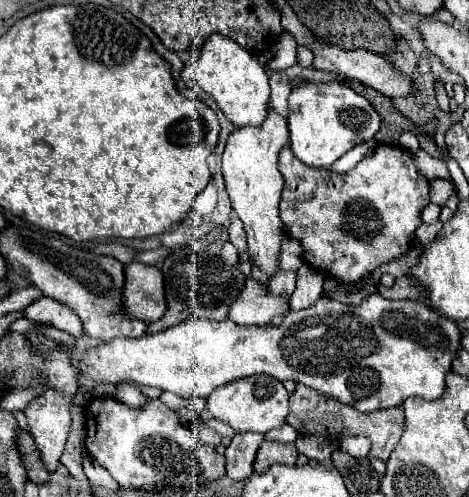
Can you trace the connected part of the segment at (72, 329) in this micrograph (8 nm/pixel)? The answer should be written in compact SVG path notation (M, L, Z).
M52 298L34 300L30 306L24 308L24 318L32 320L32 322L48 322L54 328L64 330L76 338L84 336L82 320L78 320L78 316L70 308L66 308L64 304L60 304Z

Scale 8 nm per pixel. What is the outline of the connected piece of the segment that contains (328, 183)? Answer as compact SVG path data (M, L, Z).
M380 144L354 170L344 174L310 168L302 164L288 146L284 146L278 158L278 170L284 176L280 218L286 234L300 240L304 248L302 256L308 264L344 284L358 282L382 264L388 264L406 254L414 242L416 228L422 224L422 210L430 202L428 180L414 166L414 156L400 146Z

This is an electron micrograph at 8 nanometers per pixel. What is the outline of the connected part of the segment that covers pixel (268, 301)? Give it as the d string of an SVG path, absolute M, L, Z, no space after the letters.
M248 280L240 296L232 302L228 310L228 320L240 326L264 326L276 314L286 314L288 302L274 298L264 286L254 280Z

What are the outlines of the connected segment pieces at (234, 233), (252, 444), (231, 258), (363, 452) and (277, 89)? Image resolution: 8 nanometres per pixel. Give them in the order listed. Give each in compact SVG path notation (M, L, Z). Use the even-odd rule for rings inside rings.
M232 218L232 222L230 222L228 240L238 248L238 252L246 250L246 232L244 232L244 226L242 226L242 222L238 218Z
M256 432L236 434L226 448L226 474L232 480L246 480L254 470L254 456L262 444L264 436Z
M224 242L222 250L220 250L220 258L222 258L226 264L232 264L232 266L238 264L238 252L236 252L236 248L232 248L230 242Z
M350 436L350 438L344 438L340 442L340 450L352 454L354 458L368 456L368 452L370 452L370 440L364 438L364 436Z
M270 76L270 88L272 88L272 110L276 110L282 118L286 118L286 100L288 100L288 94L292 92L290 88L290 80L284 78L284 76Z

